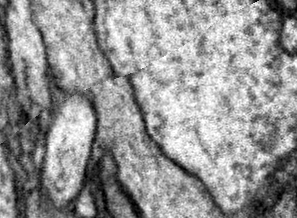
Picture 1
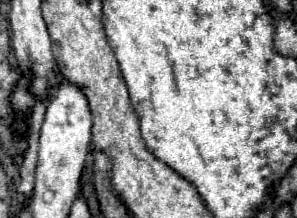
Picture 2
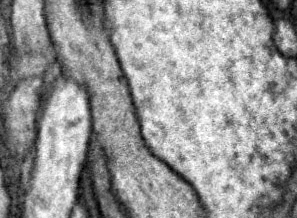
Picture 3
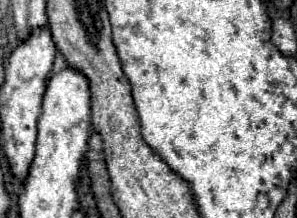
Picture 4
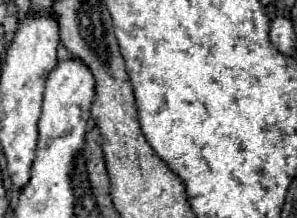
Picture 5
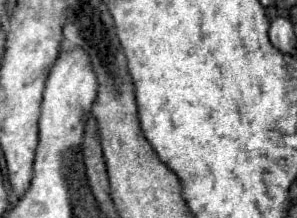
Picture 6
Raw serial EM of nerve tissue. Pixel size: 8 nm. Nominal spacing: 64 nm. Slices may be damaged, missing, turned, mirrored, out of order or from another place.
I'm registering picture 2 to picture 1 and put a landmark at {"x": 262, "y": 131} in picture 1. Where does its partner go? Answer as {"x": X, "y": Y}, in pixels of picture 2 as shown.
{"x": 257, "y": 134}

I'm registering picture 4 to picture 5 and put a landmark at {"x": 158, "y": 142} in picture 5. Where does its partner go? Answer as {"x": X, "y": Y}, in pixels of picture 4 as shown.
{"x": 158, "y": 142}

